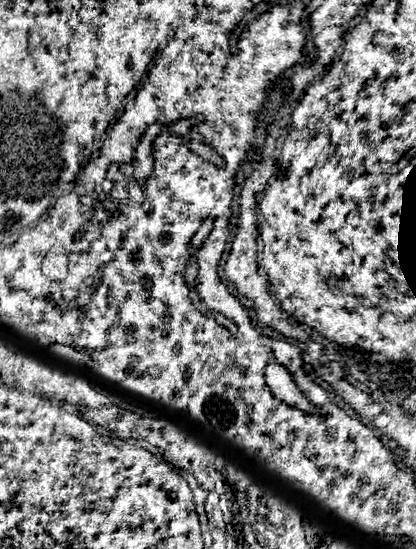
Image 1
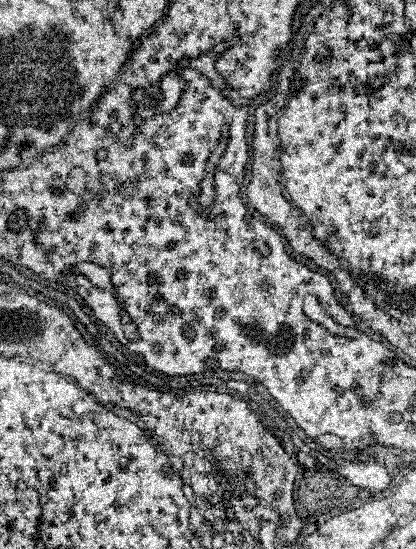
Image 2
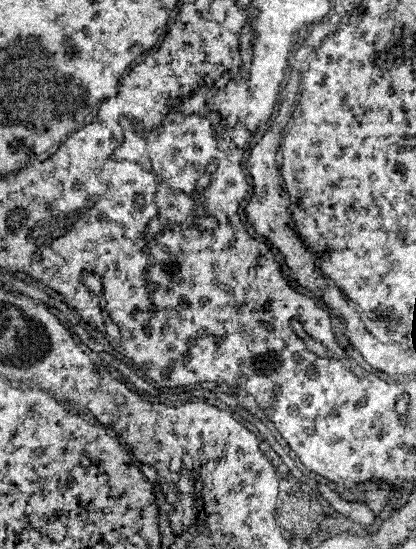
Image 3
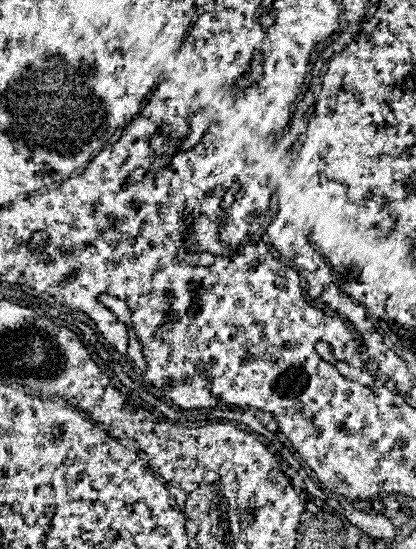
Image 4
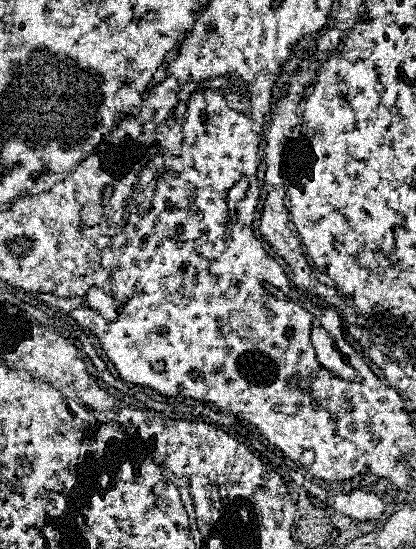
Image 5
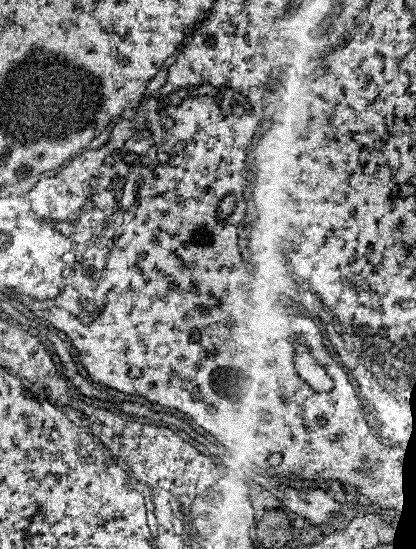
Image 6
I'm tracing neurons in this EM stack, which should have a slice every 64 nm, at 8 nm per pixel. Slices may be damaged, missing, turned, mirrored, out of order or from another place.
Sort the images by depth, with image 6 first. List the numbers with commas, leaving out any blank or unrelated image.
6, 5, 1, 2, 4, 3

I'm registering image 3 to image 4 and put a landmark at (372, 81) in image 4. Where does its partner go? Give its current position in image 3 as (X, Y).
(357, 67)

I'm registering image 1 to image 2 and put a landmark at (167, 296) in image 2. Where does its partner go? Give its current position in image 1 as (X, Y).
(148, 375)

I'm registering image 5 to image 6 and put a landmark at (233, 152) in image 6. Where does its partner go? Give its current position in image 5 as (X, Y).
(242, 138)

